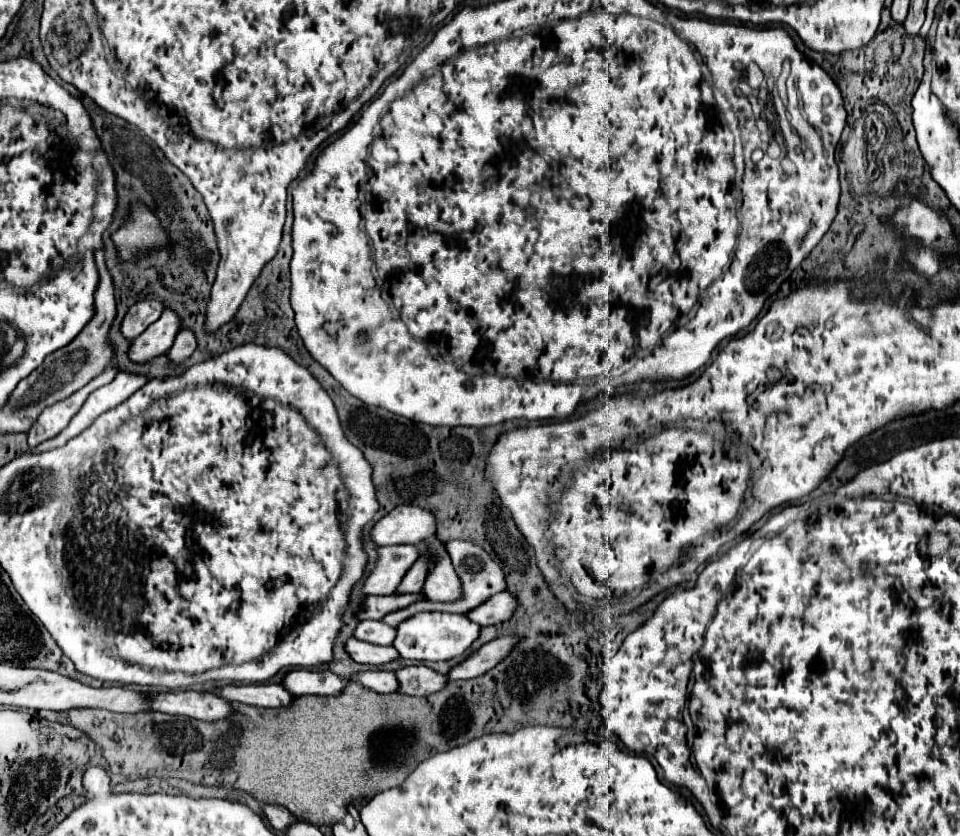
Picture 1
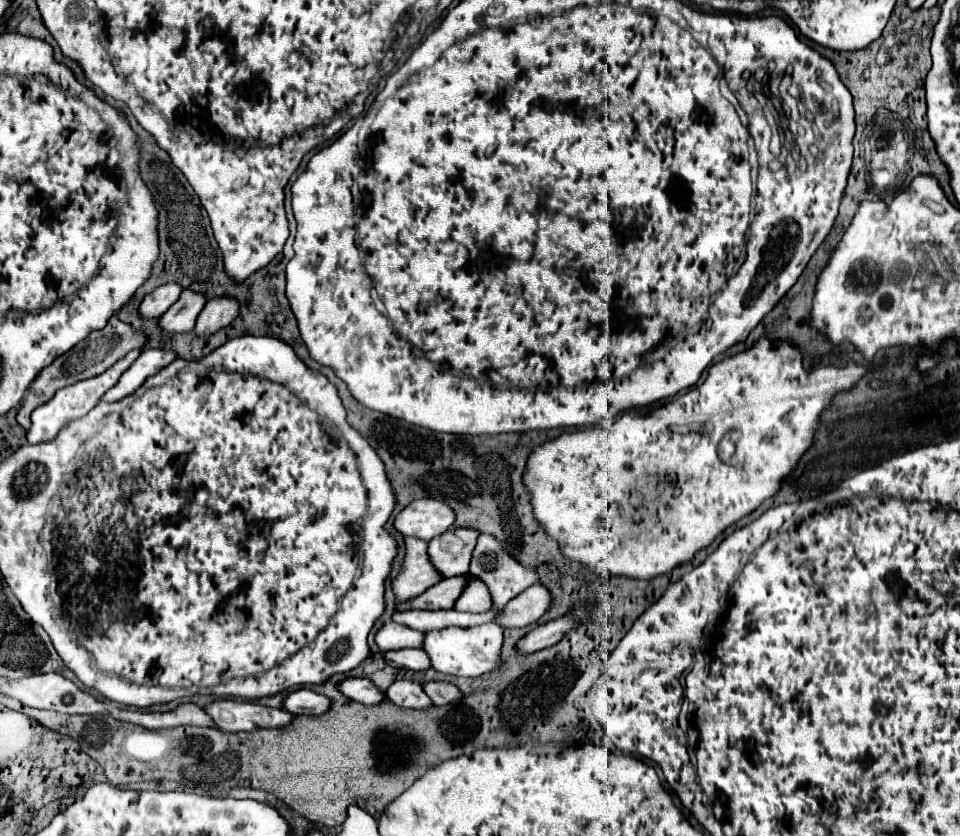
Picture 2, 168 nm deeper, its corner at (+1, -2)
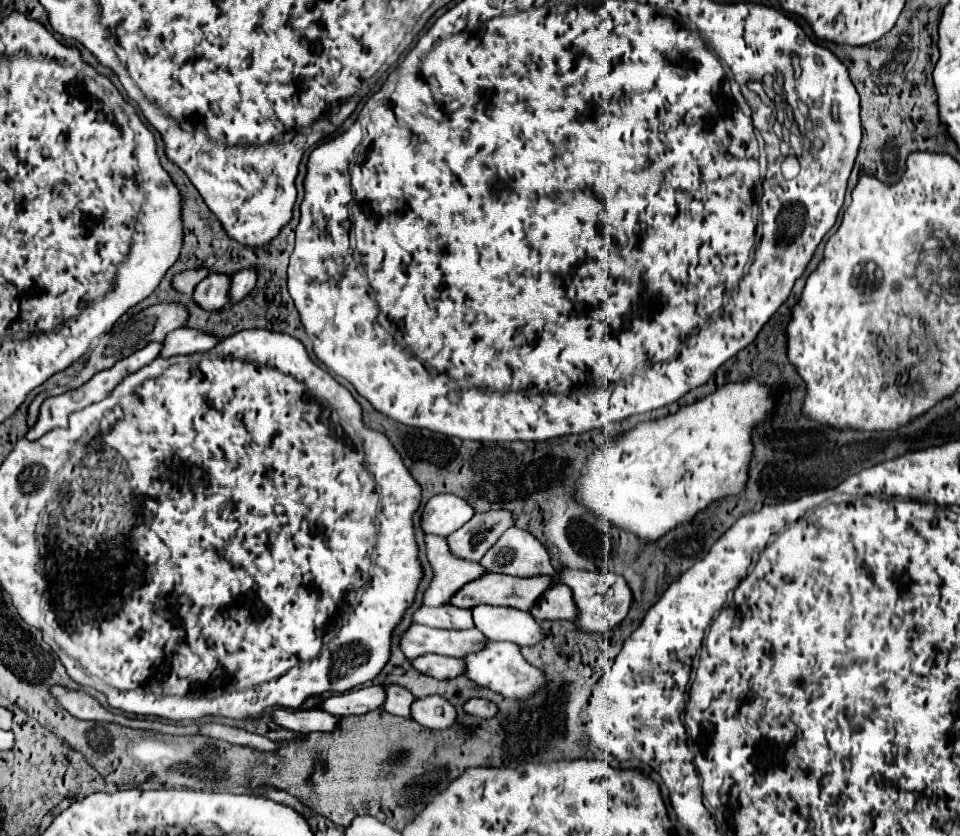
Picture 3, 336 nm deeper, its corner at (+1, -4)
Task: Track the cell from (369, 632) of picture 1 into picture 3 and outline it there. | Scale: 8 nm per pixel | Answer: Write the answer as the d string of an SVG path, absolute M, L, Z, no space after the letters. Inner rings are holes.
M411 625L401 637L401 649L405 657L415 659L427 653L463 657L481 651L489 645L489 639L477 629L437 629L427 625Z

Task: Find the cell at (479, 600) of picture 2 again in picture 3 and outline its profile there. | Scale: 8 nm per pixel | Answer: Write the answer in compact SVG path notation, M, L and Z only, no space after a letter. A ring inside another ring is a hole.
M475 607L475 627L483 631L491 641L511 641L519 647L531 647L541 643L543 627L531 617L531 613L515 611L513 607Z

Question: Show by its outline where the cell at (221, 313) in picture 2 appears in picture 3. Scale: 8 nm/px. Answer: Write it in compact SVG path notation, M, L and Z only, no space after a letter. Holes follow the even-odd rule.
M253 267L237 271L233 275L233 285L231 285L231 303L243 299L243 295L247 295L255 287L255 281L257 281L257 271Z

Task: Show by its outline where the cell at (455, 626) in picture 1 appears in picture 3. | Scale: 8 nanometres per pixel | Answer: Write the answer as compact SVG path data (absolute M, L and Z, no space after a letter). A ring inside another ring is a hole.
M489 643L487 649L479 651L479 655L467 655L467 671L465 675L475 681L481 687L489 687L491 691L513 699L513 701L529 701L531 697L535 697L545 685L547 685L547 677L543 671L539 671L537 667L529 665L519 647L515 647L515 643Z

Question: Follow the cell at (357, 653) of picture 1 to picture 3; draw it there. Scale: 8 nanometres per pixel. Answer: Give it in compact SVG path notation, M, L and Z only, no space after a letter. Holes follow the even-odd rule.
M423 655L413 661L413 667L435 679L455 679L463 675L463 671L467 669L463 659L445 657L445 655Z

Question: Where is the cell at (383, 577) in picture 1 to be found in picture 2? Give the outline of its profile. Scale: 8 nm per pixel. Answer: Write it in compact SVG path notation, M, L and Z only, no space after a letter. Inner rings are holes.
M405 537L405 559L399 575L391 581L391 591L397 601L407 601L417 597L437 581L441 581L439 573L431 569L427 561L427 541L419 541L415 537Z

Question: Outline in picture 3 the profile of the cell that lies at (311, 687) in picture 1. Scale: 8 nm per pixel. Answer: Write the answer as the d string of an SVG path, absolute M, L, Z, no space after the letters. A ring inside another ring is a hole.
M387 685L387 703L383 705L383 709L393 715L411 719L411 703L413 701L415 701L413 693L409 693L405 687Z

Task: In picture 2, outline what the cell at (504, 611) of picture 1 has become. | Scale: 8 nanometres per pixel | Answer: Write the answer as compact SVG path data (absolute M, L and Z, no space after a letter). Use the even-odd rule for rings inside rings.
M535 583L527 587L523 593L513 597L505 609L495 617L495 623L501 627L525 627L535 623L549 609L549 593L543 585Z

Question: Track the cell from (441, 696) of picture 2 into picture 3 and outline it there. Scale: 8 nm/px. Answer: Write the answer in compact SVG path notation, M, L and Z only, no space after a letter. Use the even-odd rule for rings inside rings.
M469 699L465 705L465 711L475 715L475 717L483 717L483 719L491 719L497 715L497 705L491 703L491 701L485 701L485 699Z

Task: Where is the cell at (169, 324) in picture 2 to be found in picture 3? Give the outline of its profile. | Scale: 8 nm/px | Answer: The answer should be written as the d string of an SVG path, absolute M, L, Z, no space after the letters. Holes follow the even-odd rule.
M211 273L207 279L199 283L199 287L193 293L193 299L207 311L223 309L229 303L229 287L231 275Z

